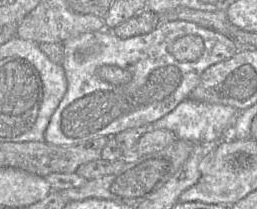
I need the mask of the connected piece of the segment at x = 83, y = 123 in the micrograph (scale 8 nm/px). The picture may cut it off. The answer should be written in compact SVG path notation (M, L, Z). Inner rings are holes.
M184 20L161 22L150 33L129 38L119 38L104 29L81 34L61 44L67 91L44 136L44 142L58 146L77 145L101 136L114 137L124 130L154 123L189 97L210 66L230 59L241 48L228 35ZM185 35L198 35L204 41L204 51L195 61L180 62L171 53L173 42ZM103 65L128 71L131 80L118 86L102 80L97 71Z

